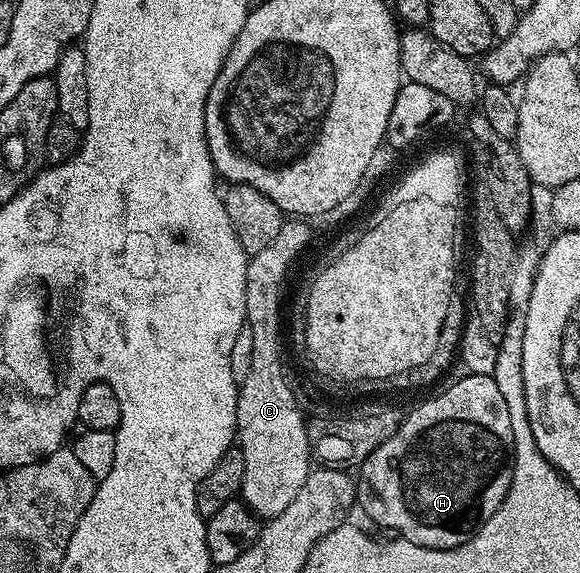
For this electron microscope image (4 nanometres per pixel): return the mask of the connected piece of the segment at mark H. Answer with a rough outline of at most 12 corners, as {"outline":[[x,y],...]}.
{"outline":[[462,374],[357,469],[356,504],[455,548],[506,501],[508,402]]}

